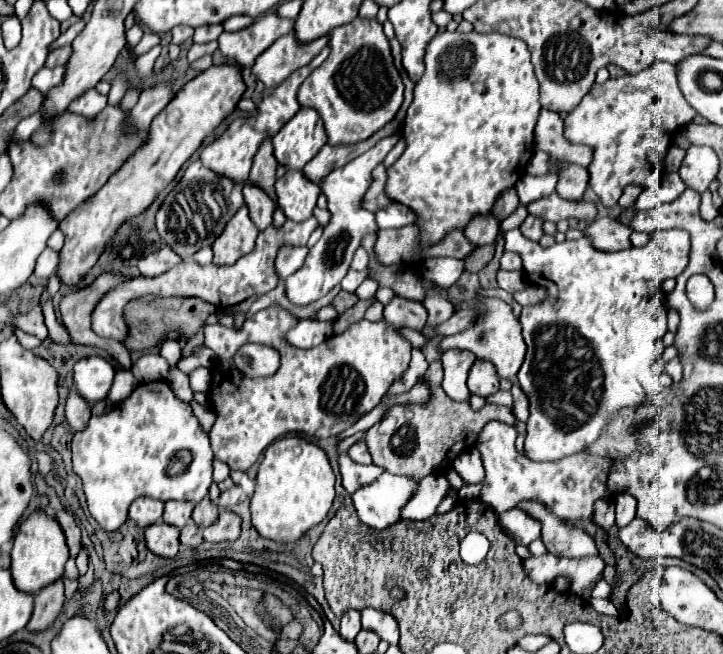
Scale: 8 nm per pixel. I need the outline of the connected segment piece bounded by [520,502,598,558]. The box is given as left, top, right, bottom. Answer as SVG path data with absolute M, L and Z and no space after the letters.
M522 502L520 508L542 522L542 542L546 544L546 550L556 556L596 556L598 550L594 546L594 540L580 528L574 528L560 518L548 514L546 506L536 506L534 502Z

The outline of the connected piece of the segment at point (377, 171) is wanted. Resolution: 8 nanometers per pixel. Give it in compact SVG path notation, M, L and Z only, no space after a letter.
M384 164L376 166L372 172L372 184L368 188L368 192L362 198L362 206L370 212L376 212L388 204L392 204L392 200L384 194L384 182L386 182L386 168Z

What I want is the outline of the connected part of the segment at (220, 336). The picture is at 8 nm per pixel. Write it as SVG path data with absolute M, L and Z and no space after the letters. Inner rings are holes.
M395 296L386 304L386 314L389 314L388 320L384 322L368 322L362 320L358 324L352 324L348 332L340 336L328 338L324 344L310 348L310 350L298 350L292 348L282 340L280 334L286 334L290 328L296 326L296 318L290 316L286 310L272 306L266 310L256 312L252 318L246 318L242 330L234 328L224 328L220 324L206 326L204 334L206 340L204 344L214 350L216 354L216 370L214 370L214 380L212 380L212 390L210 390L210 404L212 410L216 412L216 424L210 430L210 442L212 442L212 452L216 460L222 460L224 464L230 466L230 470L240 470L248 472L248 468L260 458L260 454L266 450L270 442L284 434L304 434L304 436L314 436L314 438L330 438L340 434L342 430L350 428L360 416L368 414L372 408L376 408L382 400L382 396L388 392L388 388L402 378L402 374L408 370L410 362L410 342L406 342L402 336L398 336L396 328L408 326L420 330L426 320L428 312L420 302L412 302L408 298ZM248 344L266 344L272 346L280 352L280 368L268 376L268 378L244 378L236 368L232 368L232 356L236 350Z

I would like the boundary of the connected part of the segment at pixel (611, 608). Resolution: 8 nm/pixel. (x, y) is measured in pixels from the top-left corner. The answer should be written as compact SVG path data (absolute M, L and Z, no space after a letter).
M592 598L590 600L590 606L596 610L596 612L600 612L600 614L608 614L608 616L618 616L618 610L616 610L616 606L606 598L606 600L596 600L596 598Z

